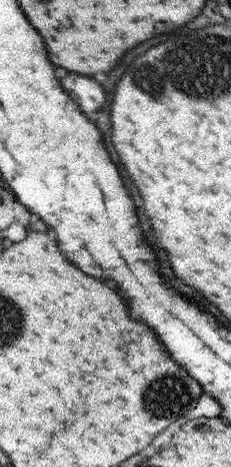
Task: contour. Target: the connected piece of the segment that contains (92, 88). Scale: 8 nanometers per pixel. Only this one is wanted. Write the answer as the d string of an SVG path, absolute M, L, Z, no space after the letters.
M68 74L64 76L64 88L68 88L68 92L80 100L80 108L84 108L84 112L98 112L106 104L104 88L90 78Z

